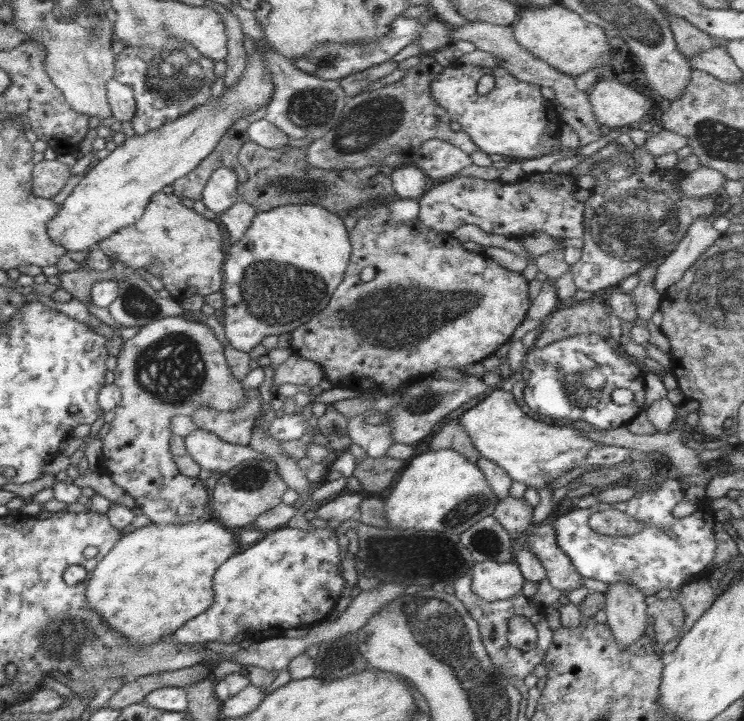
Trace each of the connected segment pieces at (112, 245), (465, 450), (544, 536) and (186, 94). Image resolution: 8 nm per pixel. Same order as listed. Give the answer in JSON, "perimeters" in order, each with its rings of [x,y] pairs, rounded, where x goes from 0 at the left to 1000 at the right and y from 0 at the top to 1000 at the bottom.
{"perimeters":[[[[211,266],[203,273],[190,305],[185,309],[159,319],[147,330],[137,333],[132,341],[134,348],[142,352],[149,362],[161,363],[167,370],[175,373],[195,372],[214,365],[214,383],[226,402],[228,413],[243,420],[255,411],[280,411],[288,405],[296,405],[300,395],[300,370],[305,358],[306,325],[290,305],[280,305],[265,297],[261,290],[250,288],[233,269]]],[[[609,583],[587,599],[581,606],[581,613],[578,613],[578,626],[591,624],[594,621],[608,623],[617,627],[634,641],[634,644],[641,644],[642,635],[647,630],[640,624],[640,620],[634,616],[626,596],[621,594],[618,585]]],[[[715,728],[710,734],[710,756],[715,767],[726,775],[739,810],[745,813],[747,822],[753,820],[774,818],[782,816],[785,800],[774,792],[769,775],[758,763],[753,761],[747,752],[747,734],[745,728]]],[[[228,53],[226,64],[215,72],[202,64],[168,64],[155,79],[152,108],[179,125],[183,155],[177,175],[183,187],[196,186],[215,178],[226,168],[263,151],[284,132],[290,112],[288,86],[274,80],[261,64],[242,53]]]]}

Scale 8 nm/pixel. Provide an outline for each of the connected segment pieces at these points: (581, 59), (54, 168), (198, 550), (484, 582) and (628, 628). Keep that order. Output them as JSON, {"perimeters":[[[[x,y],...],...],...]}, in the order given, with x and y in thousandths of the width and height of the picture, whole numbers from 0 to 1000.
{"perimeters":[[[[747,4],[731,11],[703,6],[694,31],[688,31],[685,37],[699,64],[715,71],[742,94],[767,107],[793,100],[798,94],[804,94],[806,100],[820,89],[820,75],[824,71],[812,40],[802,33],[788,31],[778,19],[754,6]]],[[[62,222],[48,226],[42,239],[44,269],[55,275],[70,276],[77,270],[94,247],[91,229],[73,222]]],[[[284,720],[243,728],[211,728],[181,734],[151,757],[132,779],[116,804],[116,836],[148,867],[148,872],[164,878],[173,896],[196,896],[212,892],[239,874],[250,861],[272,852],[285,840],[288,829],[288,796],[292,786],[327,761],[319,746],[317,734],[305,732]]],[[[690,778],[637,779],[633,791],[633,818],[651,832],[677,832],[700,824],[706,802],[698,785]]],[[[849,807],[817,809],[813,846],[816,865],[833,899],[847,896],[866,879],[872,856],[868,832]]]]}

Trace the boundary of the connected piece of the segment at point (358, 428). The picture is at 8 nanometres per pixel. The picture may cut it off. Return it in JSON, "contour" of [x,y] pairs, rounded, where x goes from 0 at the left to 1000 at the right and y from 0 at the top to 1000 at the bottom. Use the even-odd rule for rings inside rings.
{"contour":[[[487,573],[468,578],[468,602],[473,614],[481,616],[491,626],[493,632],[508,635],[522,627],[522,621],[530,616],[527,606],[527,589],[495,588],[489,584]]]}

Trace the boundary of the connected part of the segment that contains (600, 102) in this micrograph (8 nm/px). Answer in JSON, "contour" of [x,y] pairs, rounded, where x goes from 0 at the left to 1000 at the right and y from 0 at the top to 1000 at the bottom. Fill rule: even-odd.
{"contour":[[[831,111],[802,112],[790,128],[804,171],[819,180],[871,164],[876,140],[845,118]]]}

